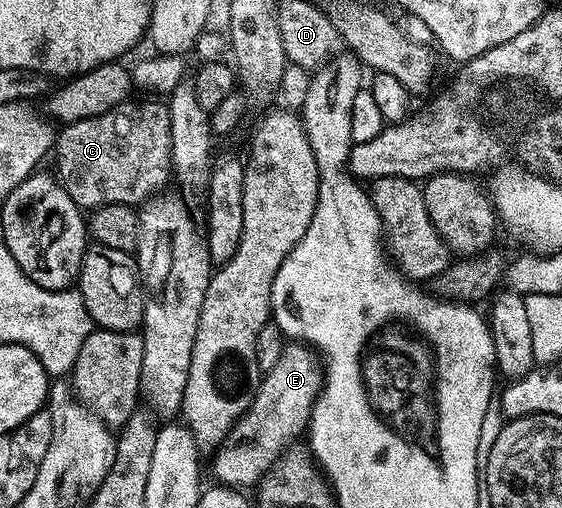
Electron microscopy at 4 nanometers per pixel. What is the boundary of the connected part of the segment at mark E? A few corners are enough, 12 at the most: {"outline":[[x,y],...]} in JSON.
{"outline":[[285,344],[215,448],[219,482],[255,488],[309,430],[319,354]]}

